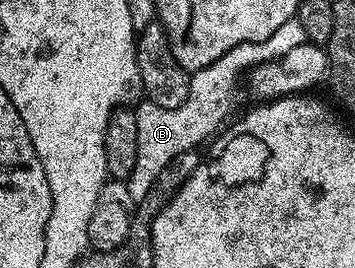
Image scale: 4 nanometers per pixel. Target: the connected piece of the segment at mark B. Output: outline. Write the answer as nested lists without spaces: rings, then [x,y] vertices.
[[[297,17],[292,18],[287,20],[287,24],[275,28],[267,41],[258,42],[252,47],[254,59],[249,54],[241,55],[242,51],[236,49],[219,56],[219,60],[207,64],[207,68],[192,71],[187,100],[183,100],[179,108],[163,108],[148,100],[138,101],[135,113],[139,124],[139,148],[135,148],[135,172],[131,172],[127,183],[134,203],[139,204],[145,199],[159,172],[163,172],[163,168],[167,168],[167,164],[171,164],[179,152],[197,150],[200,142],[208,143],[226,125],[225,117],[233,110],[233,93],[237,90],[237,81],[241,76],[243,78],[247,68],[254,63],[281,58],[291,52],[291,48],[299,48],[299,44],[306,40],[303,24],[299,24]]]

